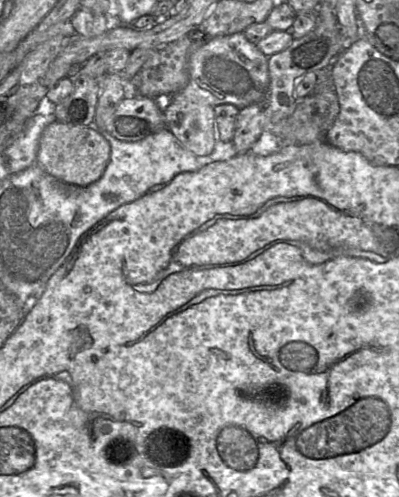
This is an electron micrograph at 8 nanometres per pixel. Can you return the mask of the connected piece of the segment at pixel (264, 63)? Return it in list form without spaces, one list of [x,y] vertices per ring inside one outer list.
[[[243,32],[206,39],[188,58],[189,82],[181,91],[189,101],[212,107],[233,104],[238,109],[261,101],[270,84],[268,57]]]

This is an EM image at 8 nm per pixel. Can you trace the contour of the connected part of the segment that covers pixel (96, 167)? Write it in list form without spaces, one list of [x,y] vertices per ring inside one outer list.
[[[58,121],[47,125],[40,137],[37,163],[66,184],[87,186],[97,181],[109,161],[111,147],[92,125],[75,126]]]

